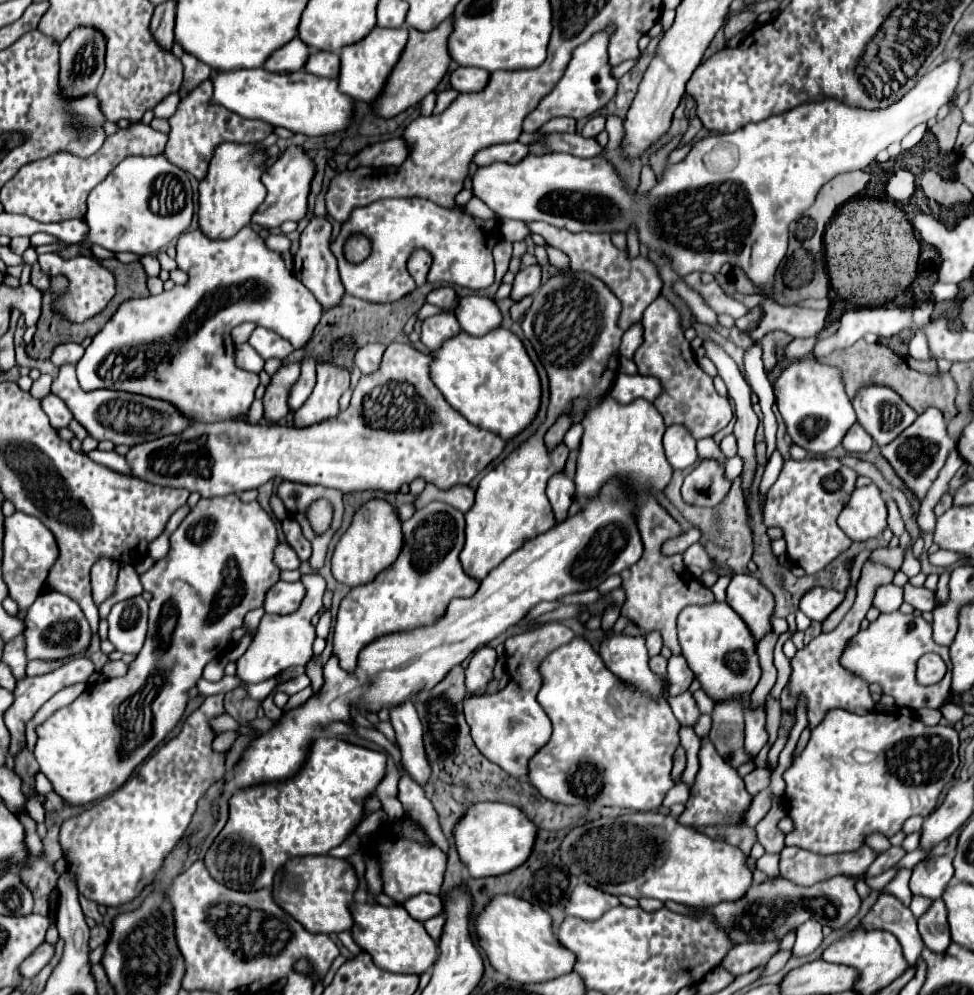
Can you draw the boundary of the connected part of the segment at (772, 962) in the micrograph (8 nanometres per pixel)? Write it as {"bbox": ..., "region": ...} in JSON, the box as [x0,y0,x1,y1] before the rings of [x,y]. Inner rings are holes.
{"bbox":[761,951,791,979],"region":[[[779,951],[777,955],[773,955],[773,957],[765,963],[765,971],[763,971],[761,979],[763,979],[763,977],[767,977],[767,975],[773,975],[773,973],[777,973],[777,971],[781,971],[789,957],[791,957],[791,951]]]}

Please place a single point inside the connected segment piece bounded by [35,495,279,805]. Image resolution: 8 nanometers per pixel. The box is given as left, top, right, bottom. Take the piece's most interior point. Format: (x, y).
(219, 566)

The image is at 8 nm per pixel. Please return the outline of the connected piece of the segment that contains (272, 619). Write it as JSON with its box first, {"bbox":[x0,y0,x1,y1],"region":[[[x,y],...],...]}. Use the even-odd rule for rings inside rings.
{"bbox":[237,573,325,683],"region":[[[309,573],[301,581],[305,581],[307,597],[303,605],[291,613],[291,615],[265,615],[259,623],[259,633],[251,641],[249,649],[243,653],[243,657],[237,663],[237,675],[239,679],[247,683],[259,683],[271,677],[277,677],[281,671],[293,667],[293,665],[305,665],[311,657],[311,645],[315,639],[315,627],[311,625],[311,619],[319,613],[323,607],[323,593],[325,593],[325,579],[319,573]]]}

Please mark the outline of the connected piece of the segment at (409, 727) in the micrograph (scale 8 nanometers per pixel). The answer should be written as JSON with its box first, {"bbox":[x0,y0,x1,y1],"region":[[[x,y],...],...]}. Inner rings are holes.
{"bbox":[389,701,431,785],"region":[[[411,701],[389,709],[389,721],[395,729],[395,741],[399,745],[403,765],[411,777],[423,785],[431,775],[431,765],[423,749],[423,727]]]}

